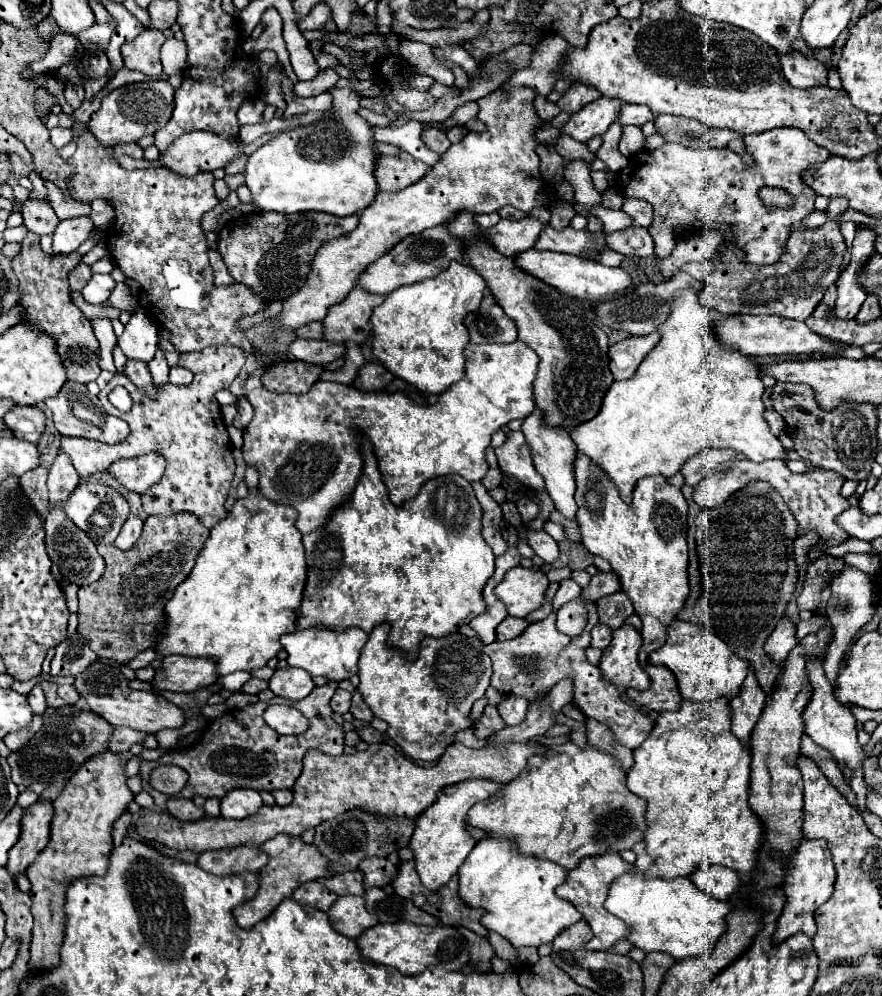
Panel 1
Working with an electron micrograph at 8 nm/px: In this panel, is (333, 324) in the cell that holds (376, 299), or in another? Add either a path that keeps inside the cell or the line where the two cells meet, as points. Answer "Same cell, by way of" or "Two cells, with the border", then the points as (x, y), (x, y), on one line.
Same cell, by way of (336, 320)

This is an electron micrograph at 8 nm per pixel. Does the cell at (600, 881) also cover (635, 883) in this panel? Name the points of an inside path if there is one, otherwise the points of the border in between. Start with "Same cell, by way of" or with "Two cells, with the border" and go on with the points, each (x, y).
Two cells, with the border (624, 922), (610, 914), (604, 908), (604, 902), (610, 893), (614, 880), (617, 880), (624, 874), (637, 872), (634, 865)

